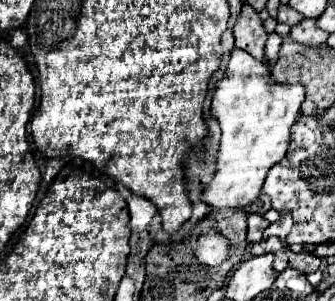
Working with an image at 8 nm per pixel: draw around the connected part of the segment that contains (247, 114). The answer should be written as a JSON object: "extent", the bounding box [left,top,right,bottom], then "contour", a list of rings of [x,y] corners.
{"extent":[201,50,303,210],"contour":[[[233,50],[223,78],[211,104],[211,118],[217,118],[221,128],[221,142],[217,154],[217,168],[213,180],[203,188],[201,200],[215,210],[247,208],[259,202],[267,172],[285,158],[291,138],[291,126],[299,118],[303,104],[303,86],[273,84],[271,68],[257,62],[245,50]]]}

